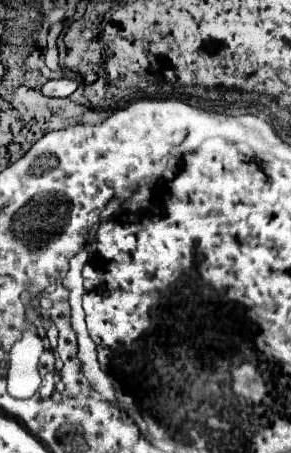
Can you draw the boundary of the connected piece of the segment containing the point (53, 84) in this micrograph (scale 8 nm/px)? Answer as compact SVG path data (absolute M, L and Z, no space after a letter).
M60 78L60 80L48 80L42 86L42 94L50 98L66 98L78 88L78 82L72 78Z

